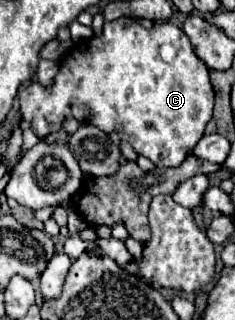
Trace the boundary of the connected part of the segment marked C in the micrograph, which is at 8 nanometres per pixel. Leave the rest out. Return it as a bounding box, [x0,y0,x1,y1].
[18,18,214,168]

